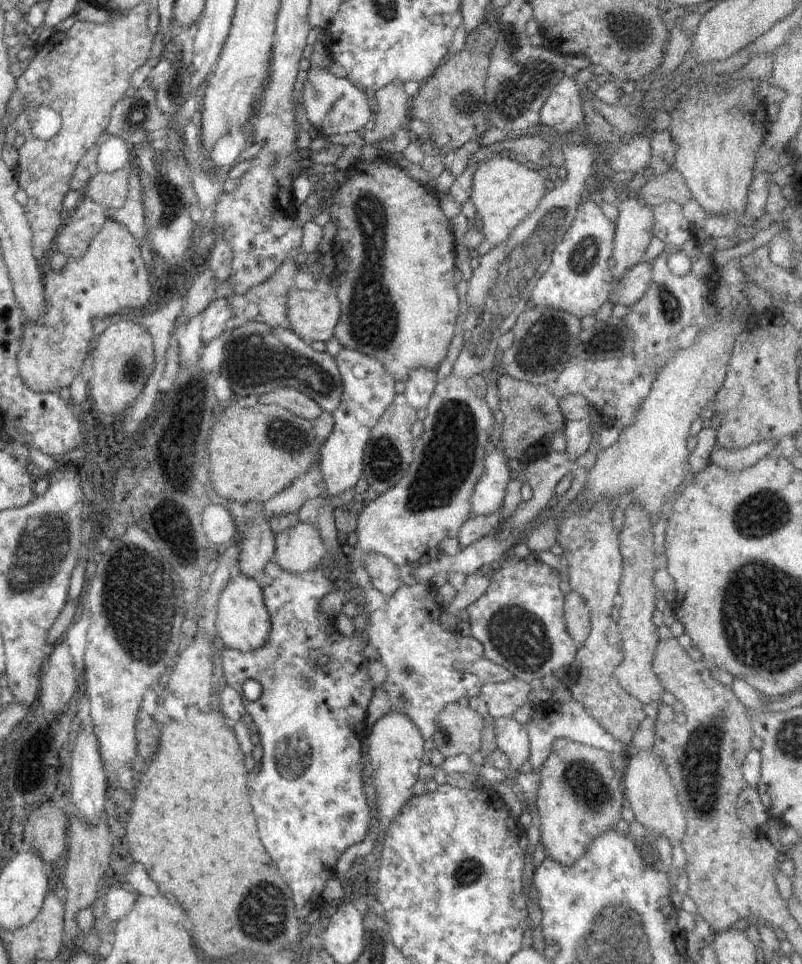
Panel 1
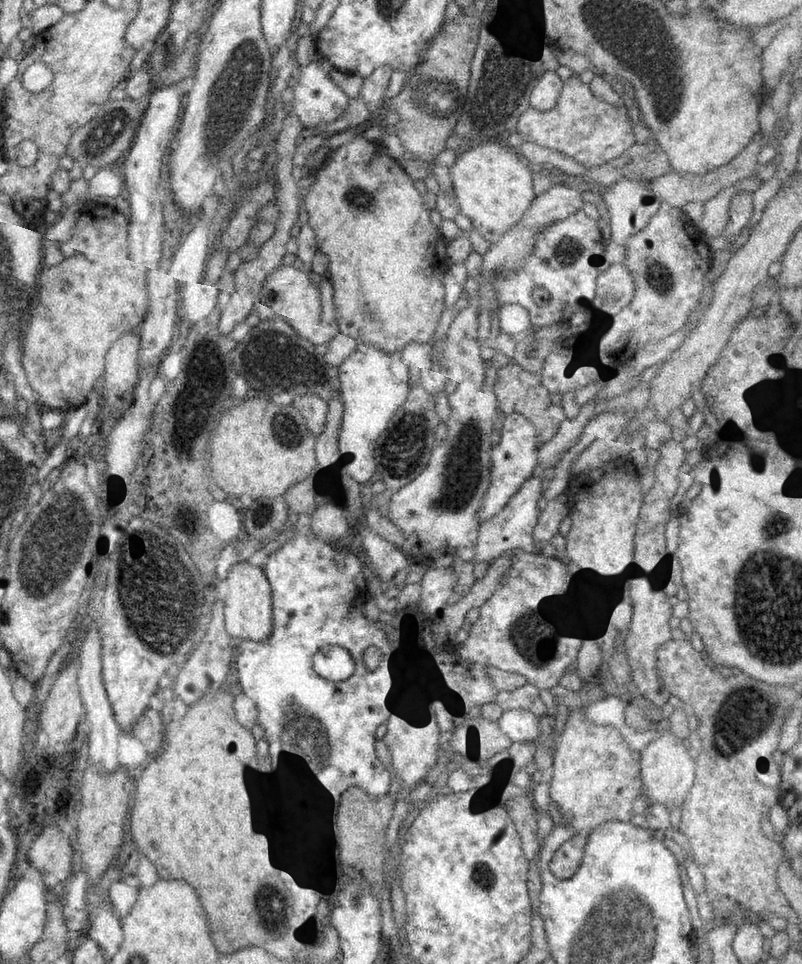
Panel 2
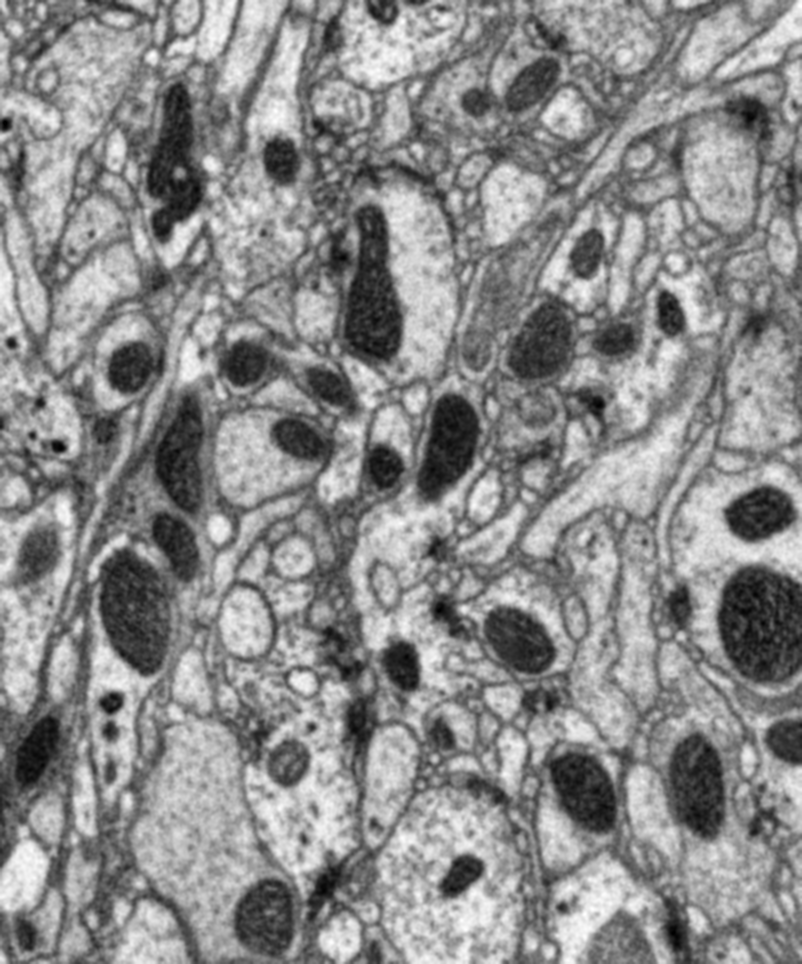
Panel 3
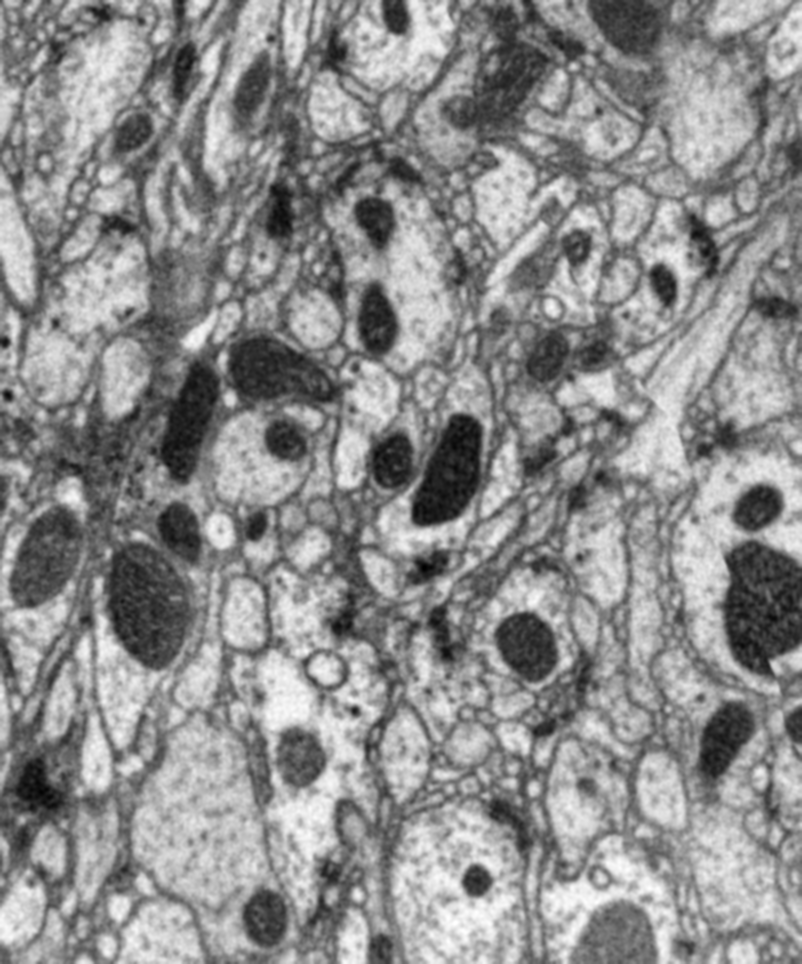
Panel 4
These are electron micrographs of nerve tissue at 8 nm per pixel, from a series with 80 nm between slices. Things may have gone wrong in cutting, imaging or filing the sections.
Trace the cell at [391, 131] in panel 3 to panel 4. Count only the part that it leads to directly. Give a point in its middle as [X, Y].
[393, 110]

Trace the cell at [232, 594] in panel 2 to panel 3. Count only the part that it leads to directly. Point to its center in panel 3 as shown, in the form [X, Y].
[246, 629]

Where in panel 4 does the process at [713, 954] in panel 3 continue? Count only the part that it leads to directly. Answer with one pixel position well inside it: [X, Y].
[744, 956]

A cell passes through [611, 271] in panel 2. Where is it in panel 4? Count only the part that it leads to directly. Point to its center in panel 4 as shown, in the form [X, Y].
[619, 281]

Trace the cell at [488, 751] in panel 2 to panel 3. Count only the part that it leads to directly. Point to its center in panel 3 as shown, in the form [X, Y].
[452, 729]

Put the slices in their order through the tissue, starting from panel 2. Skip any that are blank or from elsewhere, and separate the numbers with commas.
2, 4, 1, 3

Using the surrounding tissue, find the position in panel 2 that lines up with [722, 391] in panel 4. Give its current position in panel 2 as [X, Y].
[718, 398]

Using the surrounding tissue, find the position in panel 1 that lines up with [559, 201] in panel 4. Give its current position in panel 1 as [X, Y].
[564, 211]

